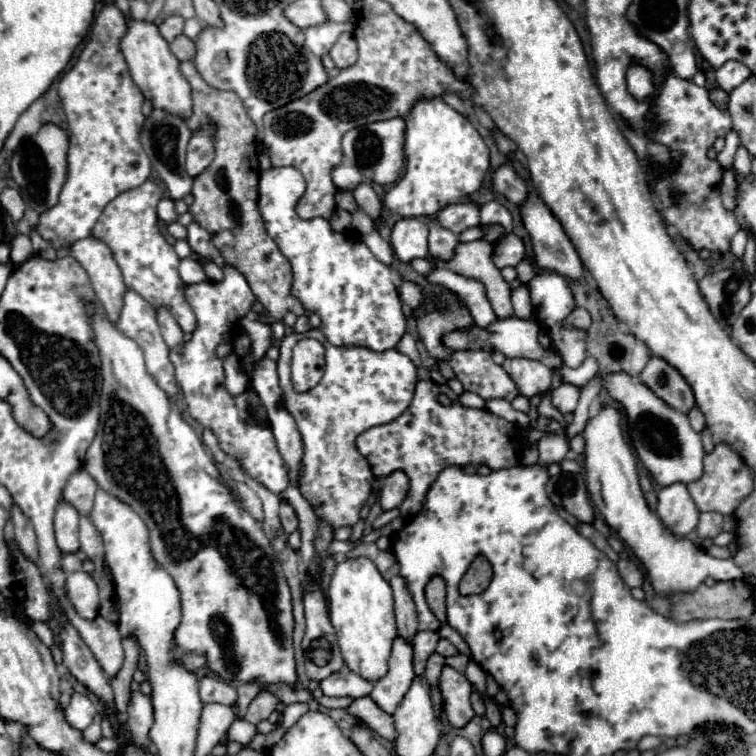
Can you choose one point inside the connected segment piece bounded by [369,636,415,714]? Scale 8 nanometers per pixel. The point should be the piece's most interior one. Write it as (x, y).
(388, 692)

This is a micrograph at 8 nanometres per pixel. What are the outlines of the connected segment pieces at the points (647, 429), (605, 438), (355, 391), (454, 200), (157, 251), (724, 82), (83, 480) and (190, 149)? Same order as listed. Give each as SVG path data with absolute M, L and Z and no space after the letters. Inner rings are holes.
M625 372L605 374L603 386L609 390L609 394L621 404L623 412L627 414L627 432L631 444L657 484L661 486L669 486L675 482L689 484L703 474L705 450L701 444L701 436L689 426L687 414L669 408L647 386L635 384L631 376L627 376Z
M607 406L597 416L593 416L583 430L587 490L591 502L605 518L605 522L621 536L621 540L625 540L625 544L645 566L653 590L657 594L669 596L679 592L693 592L709 576L724 576L724 581L743 578L741 568L731 558L715 558L691 540L673 536L657 518L657 514L647 506L639 486L637 456L625 442L621 420L621 410Z
M311 328L305 334L293 332L285 336L279 350L281 356L277 366L285 406L293 414L305 446L299 490L305 500L315 506L315 514L325 518L331 526L355 526L375 480L367 460L355 448L355 438L373 426L395 420L407 410L415 394L417 368L397 350L373 352L359 346L337 348L327 342L319 328ZM303 338L315 338L325 346L327 364L323 380L315 388L299 394L291 384L291 348Z
M441 98L419 100L407 116L405 174L383 202L401 218L429 218L445 206L473 202L471 196L479 192L489 170L489 148L473 124Z
M151 180L143 182L139 188L121 192L103 210L101 218L93 228L93 236L103 240L111 248L129 290L141 294L153 308L169 306L173 318L183 328L183 332L191 332L195 330L197 320L183 296L183 280L179 278L177 270L179 256L175 254L175 248L165 240L159 228L159 218L155 208L161 198L163 198L161 188Z
M729 60L721 68L717 68L717 72L715 72L715 80L717 80L719 88L723 88L725 92L731 92L733 88L737 88L749 76L751 76L751 70L737 60Z
M77 470L69 482L63 488L63 500L73 504L79 514L89 514L93 506L93 496L95 496L97 484L95 478L87 470Z
M203 126L199 132L195 132L189 140L187 146L187 174L191 178L199 176L213 160L215 150L213 150L213 128Z

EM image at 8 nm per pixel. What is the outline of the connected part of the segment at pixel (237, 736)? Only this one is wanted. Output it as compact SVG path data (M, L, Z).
M237 718L229 728L229 740L239 742L239 744L249 744L255 734L257 734L257 726L247 724L247 720L243 718Z

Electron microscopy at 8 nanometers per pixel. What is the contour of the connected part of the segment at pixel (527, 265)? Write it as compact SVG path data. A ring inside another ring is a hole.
M523 258L523 260L515 266L515 270L517 270L517 276L519 276L519 280L521 280L523 284L527 284L527 282L535 276L535 266L533 266L527 258Z

